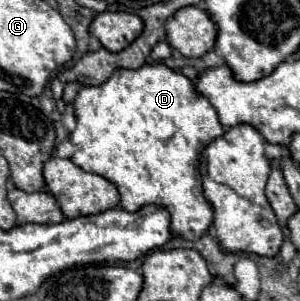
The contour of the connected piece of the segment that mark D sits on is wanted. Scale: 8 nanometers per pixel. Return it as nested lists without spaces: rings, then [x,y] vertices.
[[[145,63],[139,69],[121,67],[113,71],[107,83],[97,87],[85,85],[73,101],[73,113],[77,119],[77,127],[69,137],[75,145],[73,163],[113,181],[121,193],[121,207],[125,211],[137,211],[149,203],[165,205],[171,213],[171,231],[191,241],[209,229],[213,223],[213,207],[203,195],[199,163],[203,147],[215,137],[221,137],[225,129],[217,119],[217,111],[195,89],[193,81],[163,63]]]

